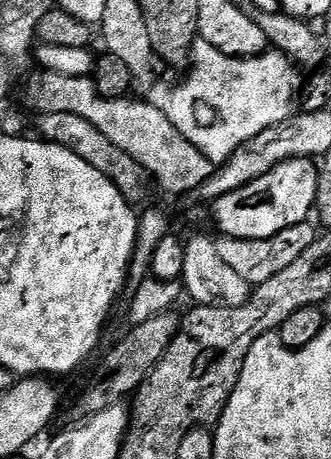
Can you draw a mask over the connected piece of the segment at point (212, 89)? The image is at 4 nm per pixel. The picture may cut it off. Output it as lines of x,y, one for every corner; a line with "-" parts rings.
203,43
195,46
194,53
200,56
200,62
191,66
192,74
173,89
156,84
150,90
150,100
206,159
223,163
254,135
262,135
271,125
293,116
297,70
284,54
270,49
257,57
227,57

